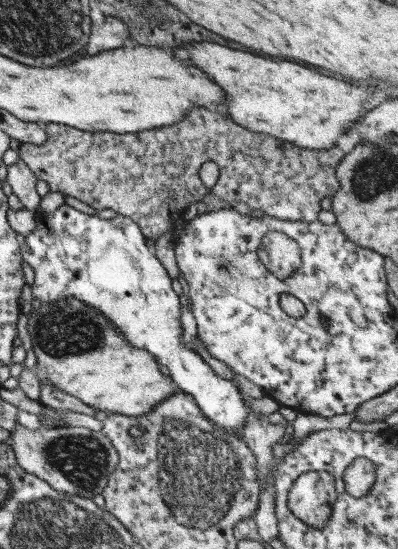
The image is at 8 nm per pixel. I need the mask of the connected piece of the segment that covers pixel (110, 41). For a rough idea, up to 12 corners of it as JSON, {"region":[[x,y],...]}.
{"region":[[105,16],[92,26],[88,55],[124,46],[129,28],[117,17]]}

